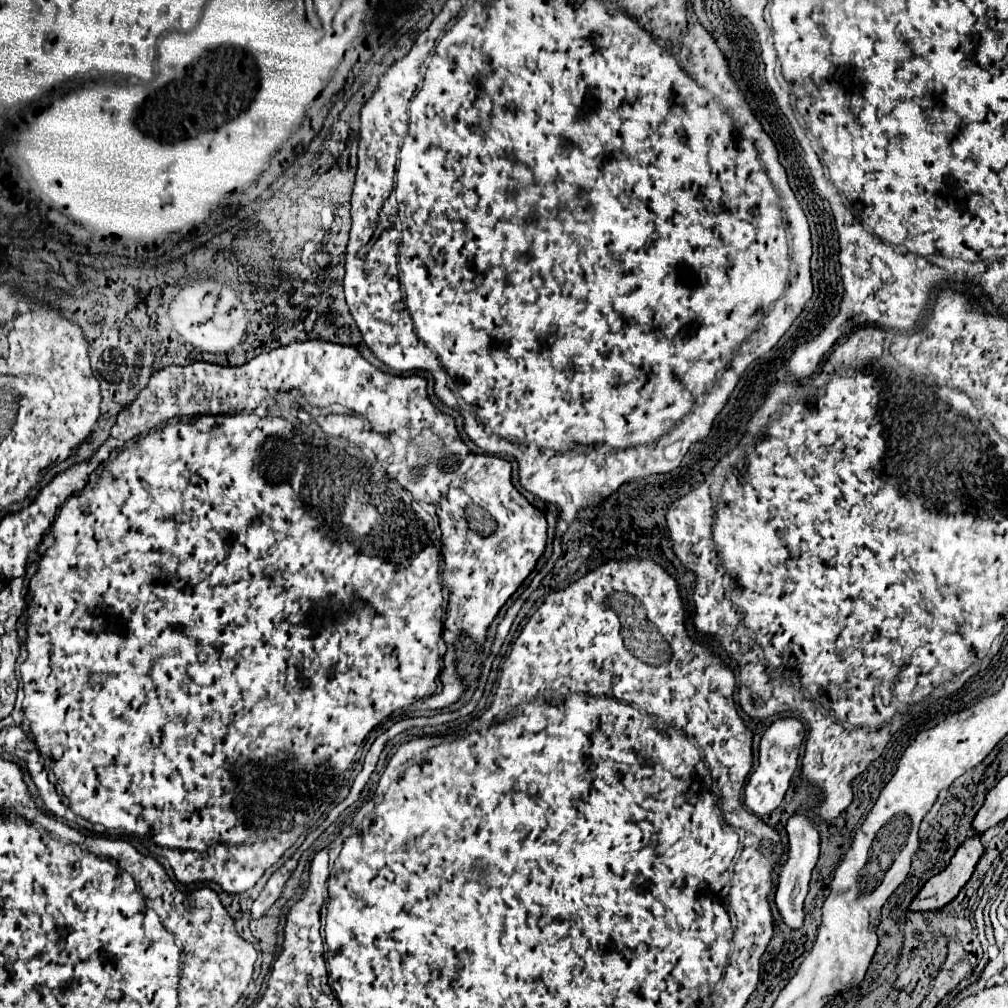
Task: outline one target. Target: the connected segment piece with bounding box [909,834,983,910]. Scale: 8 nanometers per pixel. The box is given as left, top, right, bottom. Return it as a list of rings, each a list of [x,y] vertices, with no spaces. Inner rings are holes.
[[[979,834],[969,836],[959,846],[949,866],[937,876],[933,876],[921,888],[917,898],[911,902],[909,910],[935,910],[935,908],[943,908],[945,904],[949,904],[959,894],[959,890],[965,886],[965,882],[971,878],[981,854],[983,854],[981,836]]]

